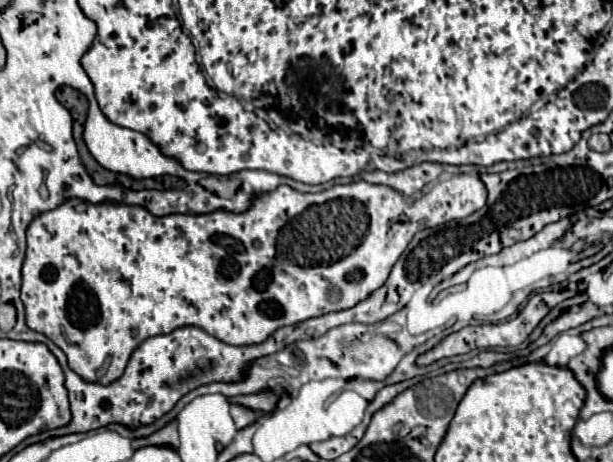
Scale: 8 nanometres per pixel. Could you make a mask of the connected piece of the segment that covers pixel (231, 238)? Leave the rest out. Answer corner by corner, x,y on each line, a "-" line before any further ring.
455,174
443,180
437,180
431,190
417,198
405,198
401,192
383,186
383,184
369,184
365,180
357,180
351,184
335,184
329,190
317,192
317,194
303,194
289,186
279,186
267,194
257,194
251,202
251,208
245,212
227,212
227,210
215,210
209,214
167,214
167,216
153,216
143,206
129,206
119,202
101,202
91,204
79,198
69,198
61,206
49,212
41,212
33,218
33,222
27,228
27,252
21,268
21,300
25,306
27,326
31,330
37,330
45,334
49,340
53,340
67,356
67,364
71,370
75,370
81,378
89,382
99,384
111,384
115,378
119,378
127,366
127,360
131,352
149,336
157,334
169,334
175,328
181,326
199,326
207,334
233,344
233,346
247,346
247,344
259,344
267,340
277,328
303,322
307,318
333,312
333,310
345,310
367,298
373,290
383,286
387,280
393,264
401,256
401,252
407,248
411,238
417,232
426,228
449,223
449,220
465,218
479,208
485,206
487,200
487,188
481,182
481,178
471,174

